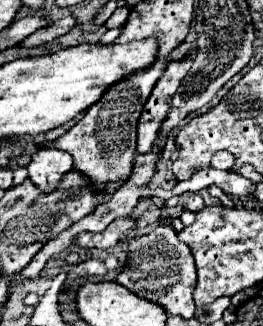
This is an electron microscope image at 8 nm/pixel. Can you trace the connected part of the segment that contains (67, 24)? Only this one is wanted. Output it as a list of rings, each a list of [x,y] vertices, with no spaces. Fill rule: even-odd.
[[[66,16],[66,18],[62,18],[62,20],[54,22],[54,24],[46,26],[46,28],[36,30],[36,32],[34,32],[34,34],[30,34],[26,40],[22,40],[22,42],[20,42],[20,46],[24,46],[24,48],[36,48],[36,46],[48,44],[50,40],[54,40],[54,38],[58,38],[58,36],[62,36],[62,34],[70,32],[70,30],[74,28],[74,24],[76,24],[74,16]]]

